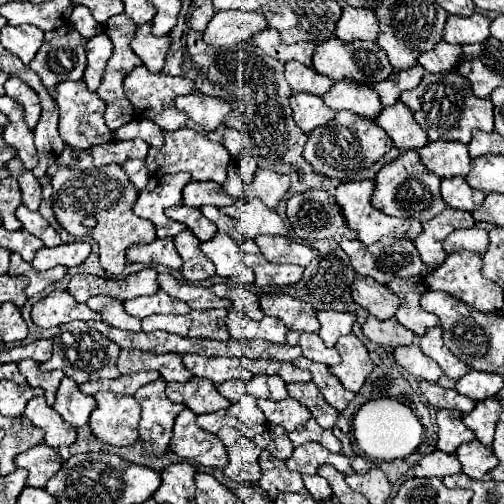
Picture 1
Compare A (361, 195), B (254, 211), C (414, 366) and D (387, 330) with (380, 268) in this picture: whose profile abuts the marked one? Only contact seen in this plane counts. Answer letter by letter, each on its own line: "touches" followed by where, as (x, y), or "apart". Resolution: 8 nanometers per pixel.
A: touches (381, 237)
B: apart
C: apart
D: apart

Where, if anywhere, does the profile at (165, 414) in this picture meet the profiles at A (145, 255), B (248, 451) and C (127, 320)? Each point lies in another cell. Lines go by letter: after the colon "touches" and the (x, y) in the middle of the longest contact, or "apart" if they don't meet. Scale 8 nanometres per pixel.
A: apart
B: apart
C: apart

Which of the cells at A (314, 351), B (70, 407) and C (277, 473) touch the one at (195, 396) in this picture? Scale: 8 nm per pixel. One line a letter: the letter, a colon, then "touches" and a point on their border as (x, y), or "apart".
A: apart
B: apart
C: apart

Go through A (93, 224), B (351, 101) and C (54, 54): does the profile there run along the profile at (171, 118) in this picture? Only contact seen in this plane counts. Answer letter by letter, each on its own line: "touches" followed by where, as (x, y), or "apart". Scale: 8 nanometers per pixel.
A: apart
B: apart
C: apart

